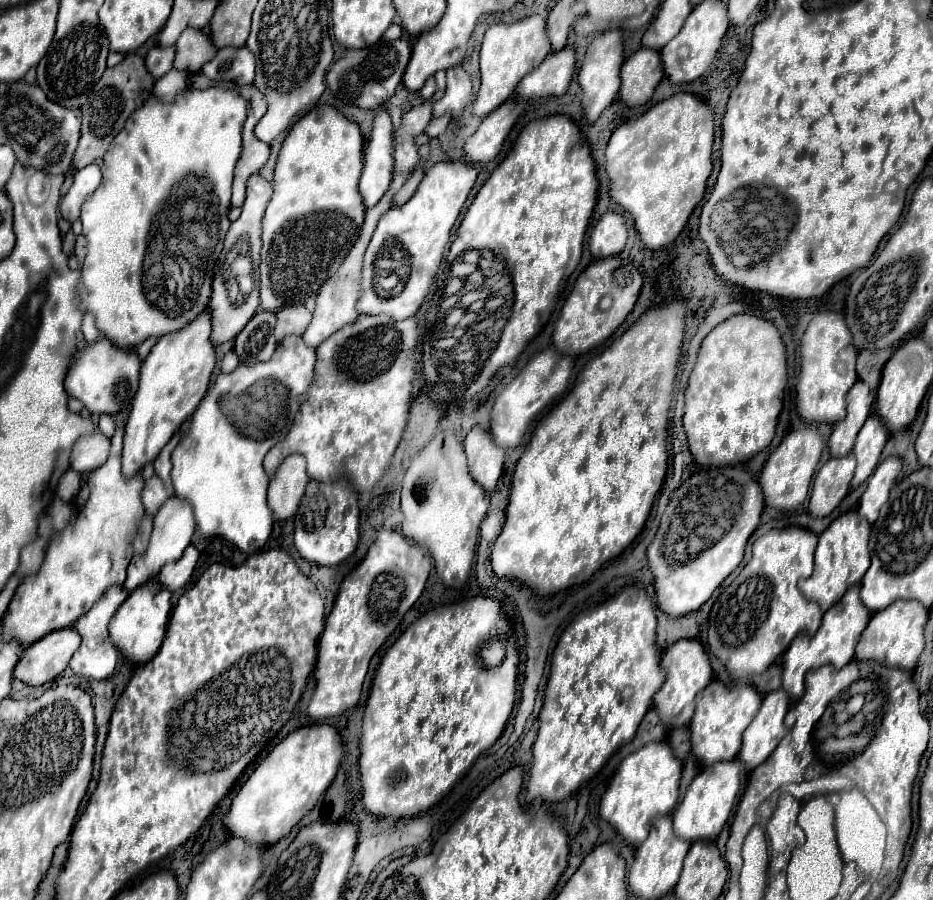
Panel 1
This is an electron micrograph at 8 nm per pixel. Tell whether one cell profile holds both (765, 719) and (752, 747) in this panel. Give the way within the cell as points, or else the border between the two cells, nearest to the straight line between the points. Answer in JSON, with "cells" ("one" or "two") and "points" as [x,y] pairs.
{"cells":"one","points":[[758,724]]}

